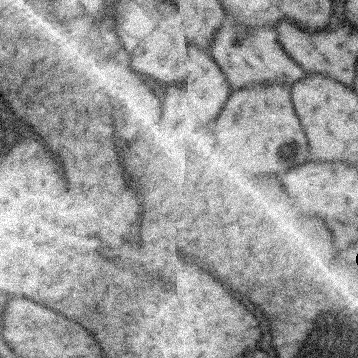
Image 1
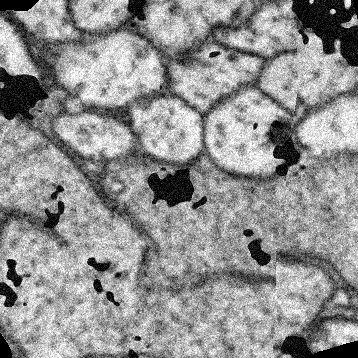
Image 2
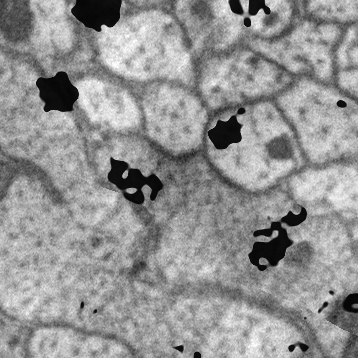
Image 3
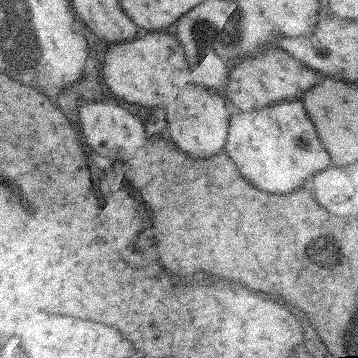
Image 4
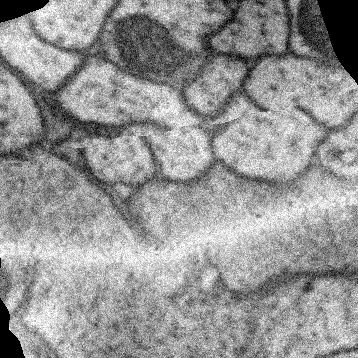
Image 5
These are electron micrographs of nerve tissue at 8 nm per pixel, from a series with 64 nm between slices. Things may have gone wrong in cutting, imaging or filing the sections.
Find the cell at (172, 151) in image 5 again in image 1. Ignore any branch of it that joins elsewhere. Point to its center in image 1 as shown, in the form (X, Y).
(195, 90)

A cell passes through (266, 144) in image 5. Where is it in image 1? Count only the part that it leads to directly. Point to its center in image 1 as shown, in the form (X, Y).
(257, 128)

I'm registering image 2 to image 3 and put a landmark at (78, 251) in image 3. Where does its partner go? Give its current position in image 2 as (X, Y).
(88, 288)

